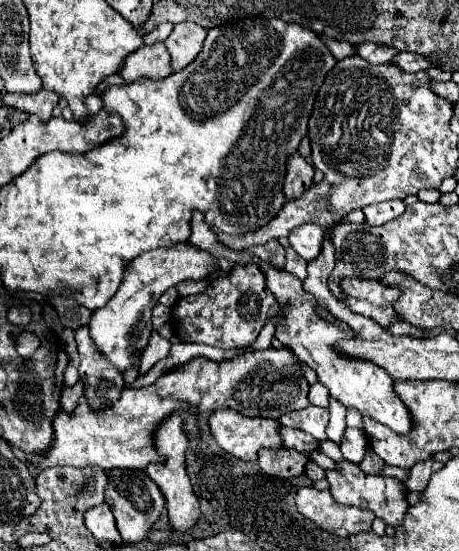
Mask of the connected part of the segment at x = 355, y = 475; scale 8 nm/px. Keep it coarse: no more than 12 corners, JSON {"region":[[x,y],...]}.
{"region":[[348,460],[328,470],[336,502],[400,526],[410,506],[398,478]]}

